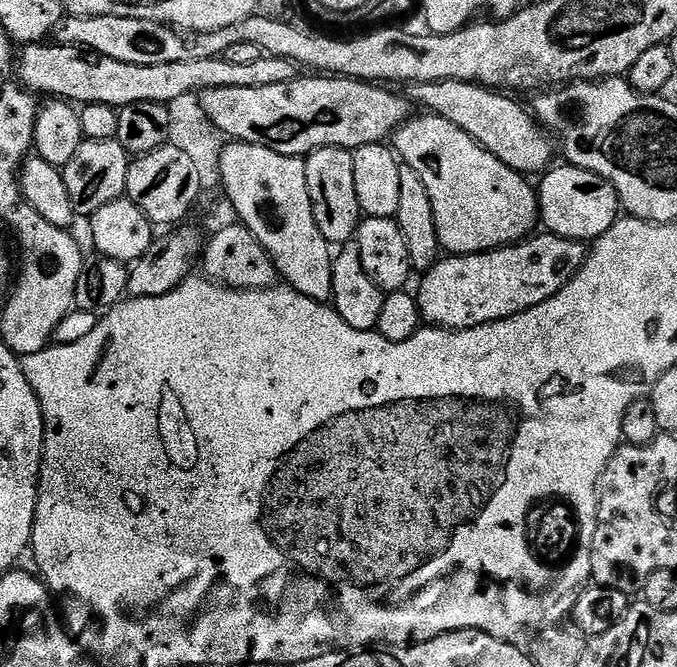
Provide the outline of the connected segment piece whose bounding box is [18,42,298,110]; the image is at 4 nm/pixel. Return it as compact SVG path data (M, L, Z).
M41 42L30 44L18 56L18 79L33 94L45 92L45 97L59 98L76 106L108 104L122 109L134 102L158 102L175 105L175 100L191 92L202 94L207 88L222 86L278 86L278 82L295 80L297 65L286 58L261 54L258 62L235 63L219 56L194 58L194 62L166 62L162 66L130 66L130 62L118 62L118 58L106 58L97 52L89 52L70 44Z

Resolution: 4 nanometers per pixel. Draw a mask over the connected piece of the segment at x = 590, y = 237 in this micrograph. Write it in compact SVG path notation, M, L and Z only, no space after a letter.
M561 163L561 168L552 166L539 177L538 199L540 202L540 220L545 224L547 231L553 236L561 236L567 240L577 242L595 242L599 236L606 234L616 225L618 217L621 215L620 196L614 190L614 186L598 174L594 174L585 168L575 168L572 164Z

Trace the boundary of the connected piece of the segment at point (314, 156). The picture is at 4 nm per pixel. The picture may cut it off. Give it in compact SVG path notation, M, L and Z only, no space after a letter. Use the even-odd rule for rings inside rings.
M319 148L306 157L306 182L310 186L310 202L314 206L314 222L333 246L343 246L355 237L362 213L358 194L354 191L354 162L347 148Z

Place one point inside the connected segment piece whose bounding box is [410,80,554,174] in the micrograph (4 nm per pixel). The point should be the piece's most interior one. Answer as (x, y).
(501, 125)

